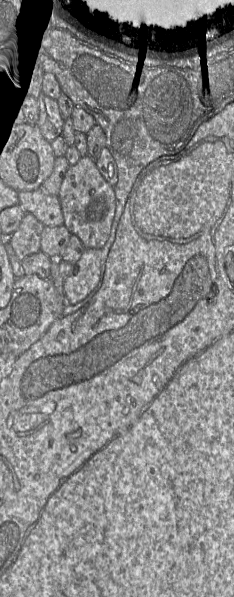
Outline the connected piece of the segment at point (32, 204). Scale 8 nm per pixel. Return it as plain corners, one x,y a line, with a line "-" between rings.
42,188
31,191
18,191
19,205
25,213
33,214
45,226
64,224
58,195
52,195

